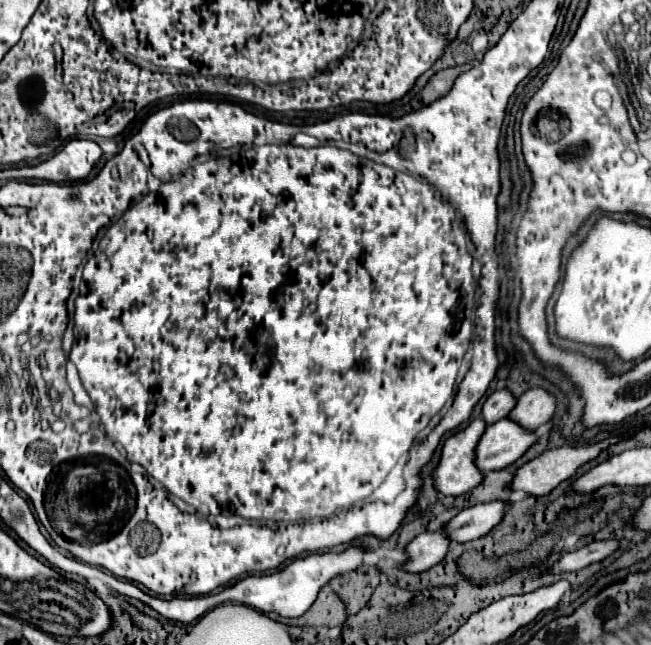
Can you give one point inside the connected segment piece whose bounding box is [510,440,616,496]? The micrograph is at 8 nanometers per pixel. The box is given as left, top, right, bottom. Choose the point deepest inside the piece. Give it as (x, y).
(537, 477)

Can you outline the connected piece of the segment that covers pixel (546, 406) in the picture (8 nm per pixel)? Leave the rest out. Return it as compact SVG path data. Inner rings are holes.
M532 388L516 400L516 406L508 414L508 420L520 424L528 432L534 432L546 422L550 422L552 414L554 414L554 396L550 396L542 388Z

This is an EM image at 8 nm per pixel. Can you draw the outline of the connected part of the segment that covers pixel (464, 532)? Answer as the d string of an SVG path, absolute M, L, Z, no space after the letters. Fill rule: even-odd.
M486 502L458 512L442 530L452 538L452 544L464 544L486 536L504 516L504 502Z

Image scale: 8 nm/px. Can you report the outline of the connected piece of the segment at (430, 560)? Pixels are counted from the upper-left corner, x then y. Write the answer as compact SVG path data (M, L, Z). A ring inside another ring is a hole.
M442 530L438 532L424 532L418 534L408 546L406 546L406 562L400 566L400 570L410 574L420 574L428 570L430 566L436 566L442 562L446 552L450 550L450 540Z

